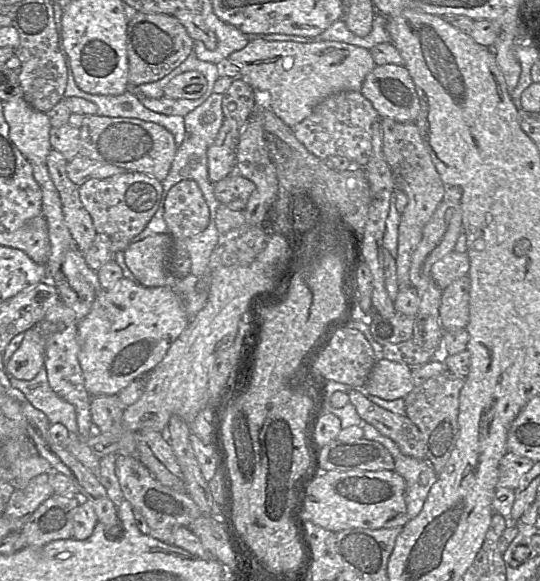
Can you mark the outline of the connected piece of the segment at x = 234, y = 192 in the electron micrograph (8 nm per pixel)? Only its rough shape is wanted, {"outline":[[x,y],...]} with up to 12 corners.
{"outline":[[240,174],[214,184],[219,203],[243,210],[255,185]]}

